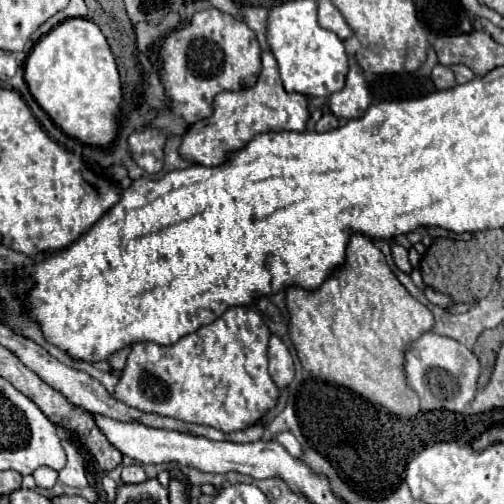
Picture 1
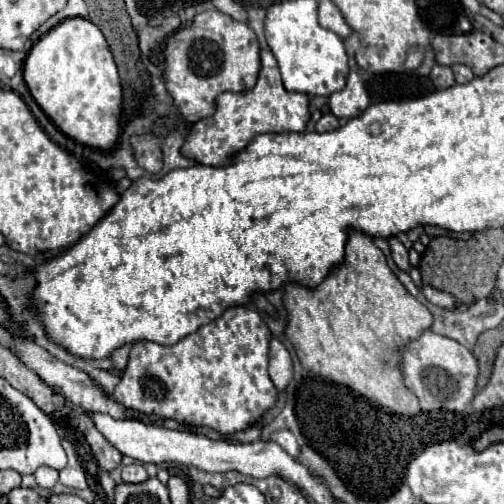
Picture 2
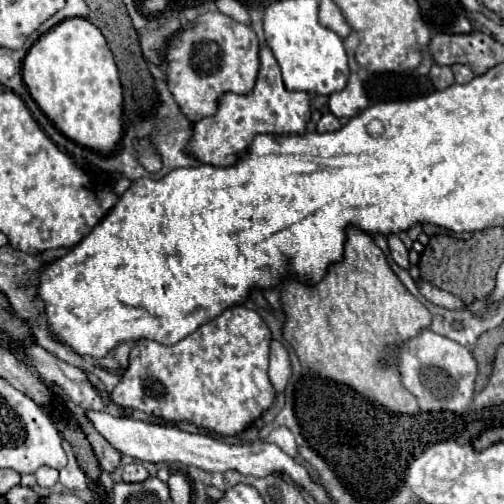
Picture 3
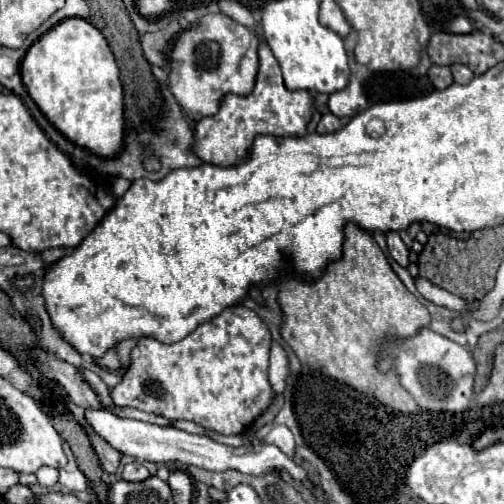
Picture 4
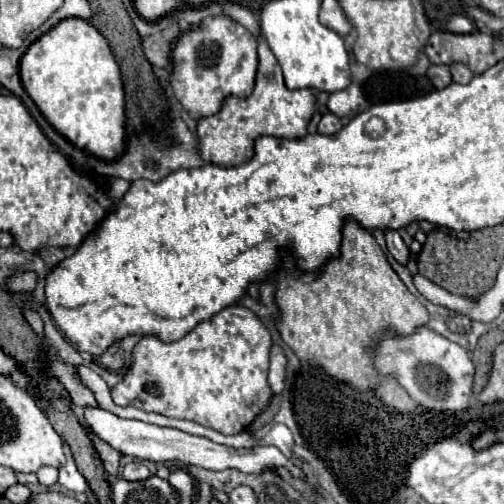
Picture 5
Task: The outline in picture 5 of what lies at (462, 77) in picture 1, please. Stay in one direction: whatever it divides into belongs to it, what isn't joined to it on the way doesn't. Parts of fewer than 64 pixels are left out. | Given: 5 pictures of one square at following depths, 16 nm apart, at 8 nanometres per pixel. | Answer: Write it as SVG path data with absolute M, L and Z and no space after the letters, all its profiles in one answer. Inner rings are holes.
M452 64L450 72L452 72L454 82L458 82L458 84L468 84L474 78L474 74L464 64Z

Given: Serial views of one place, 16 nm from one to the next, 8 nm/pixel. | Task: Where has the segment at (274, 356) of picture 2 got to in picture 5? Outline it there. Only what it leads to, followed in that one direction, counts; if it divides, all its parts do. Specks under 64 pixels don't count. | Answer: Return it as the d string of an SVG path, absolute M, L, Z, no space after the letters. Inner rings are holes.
M272 344L270 350L270 372L268 382L274 394L280 394L284 390L284 378L286 378L286 354L278 344Z

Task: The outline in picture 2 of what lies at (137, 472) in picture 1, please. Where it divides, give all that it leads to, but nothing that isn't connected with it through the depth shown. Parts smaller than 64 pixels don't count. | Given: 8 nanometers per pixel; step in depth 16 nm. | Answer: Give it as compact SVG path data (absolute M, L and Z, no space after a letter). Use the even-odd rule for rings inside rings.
M130 464L130 466L124 466L124 470L122 470L122 482L138 484L138 482L144 482L146 478L148 478L148 474L142 464Z

